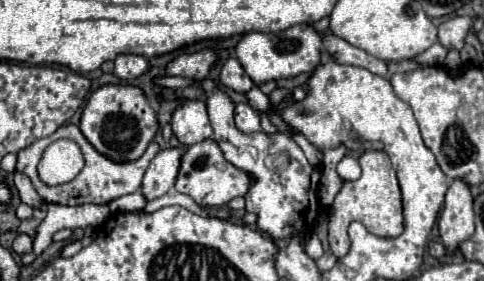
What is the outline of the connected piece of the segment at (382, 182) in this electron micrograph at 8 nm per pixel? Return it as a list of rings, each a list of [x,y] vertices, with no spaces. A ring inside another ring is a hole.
[[[365,151],[359,157],[359,165],[363,169],[357,181],[345,181],[331,205],[329,213],[329,247],[335,257],[343,257],[349,247],[347,227],[351,221],[361,221],[365,229],[379,237],[397,237],[403,231],[403,209],[401,209],[401,191],[395,177],[395,169],[391,167],[389,155],[383,151]]]

